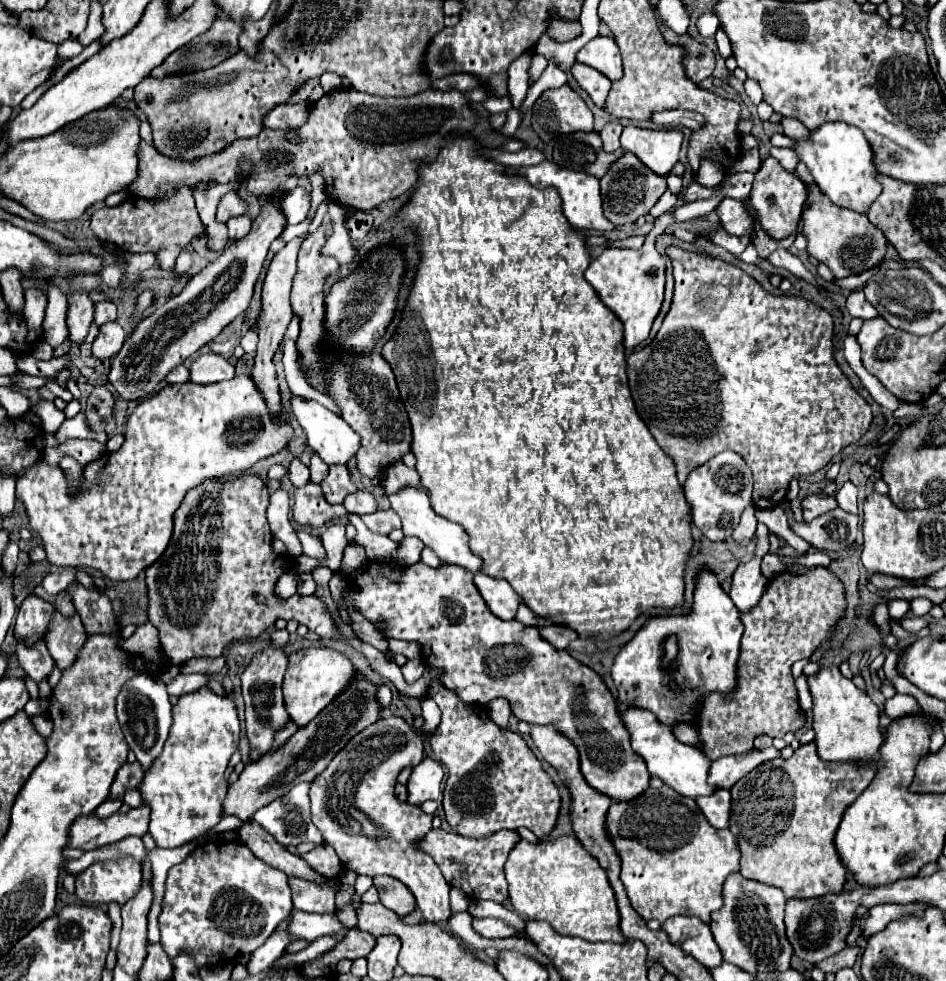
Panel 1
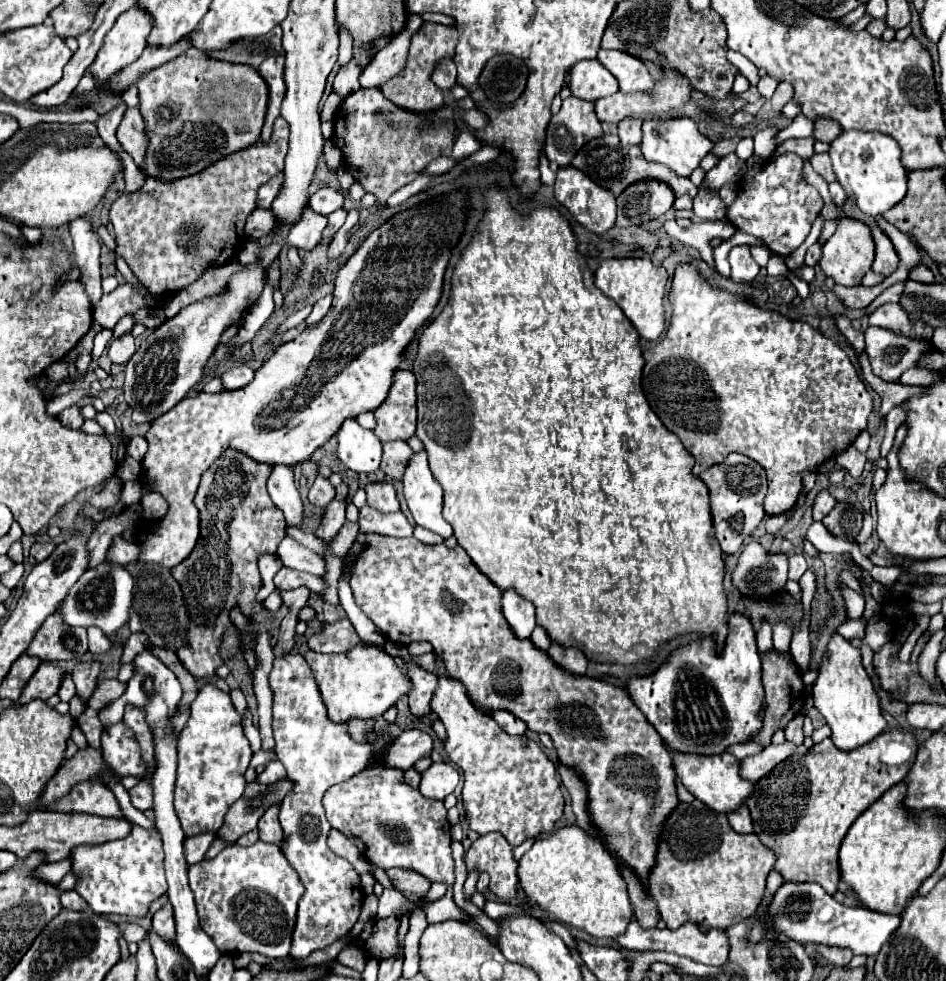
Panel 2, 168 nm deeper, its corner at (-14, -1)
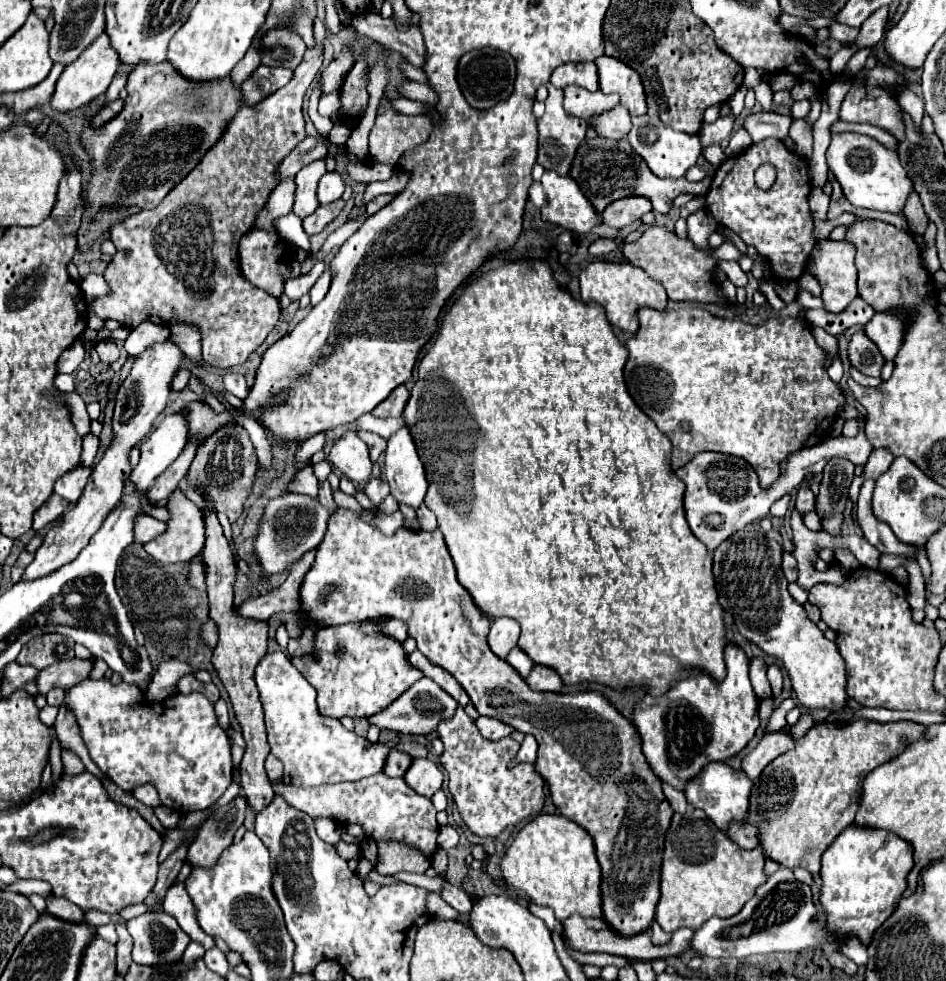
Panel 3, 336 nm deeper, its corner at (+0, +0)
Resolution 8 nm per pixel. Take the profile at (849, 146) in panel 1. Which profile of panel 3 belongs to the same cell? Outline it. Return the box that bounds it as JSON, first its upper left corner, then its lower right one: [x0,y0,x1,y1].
[826,133,914,213]

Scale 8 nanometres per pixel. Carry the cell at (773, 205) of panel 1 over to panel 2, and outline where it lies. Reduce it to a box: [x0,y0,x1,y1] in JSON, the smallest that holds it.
[726,152,822,256]

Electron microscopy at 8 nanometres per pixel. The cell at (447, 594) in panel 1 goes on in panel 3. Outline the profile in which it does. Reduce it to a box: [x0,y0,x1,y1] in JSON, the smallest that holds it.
[300,507,672,937]

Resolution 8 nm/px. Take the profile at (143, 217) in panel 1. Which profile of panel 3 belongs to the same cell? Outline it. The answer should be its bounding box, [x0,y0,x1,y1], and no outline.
[90,17,326,369]

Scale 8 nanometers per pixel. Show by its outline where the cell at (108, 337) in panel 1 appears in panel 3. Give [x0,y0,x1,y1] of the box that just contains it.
[96,341,120,363]

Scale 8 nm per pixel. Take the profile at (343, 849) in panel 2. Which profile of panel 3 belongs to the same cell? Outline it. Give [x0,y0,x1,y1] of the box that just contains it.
[314,817,340,845]

